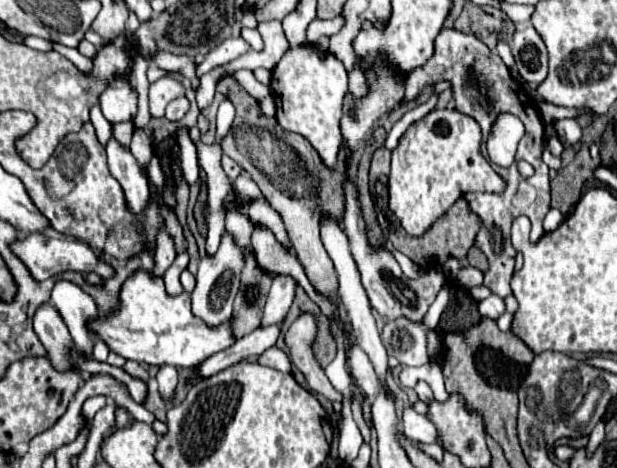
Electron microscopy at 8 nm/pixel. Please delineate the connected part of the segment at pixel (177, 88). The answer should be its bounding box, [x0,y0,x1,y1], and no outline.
[149,77,185,117]

